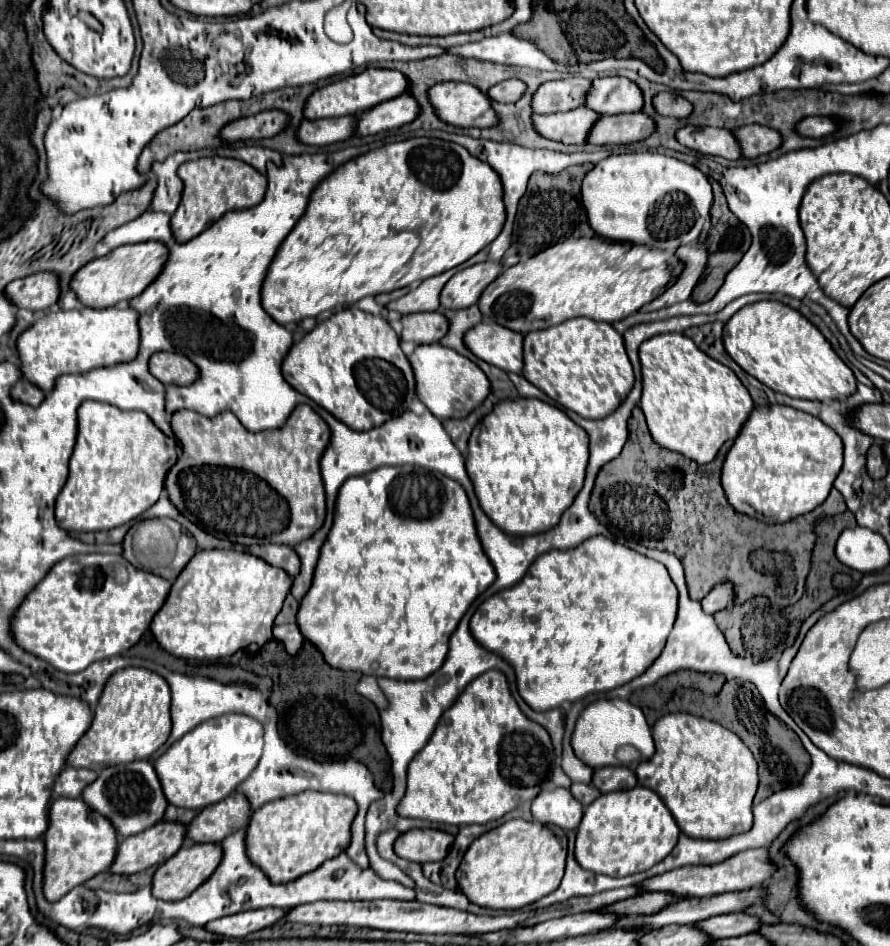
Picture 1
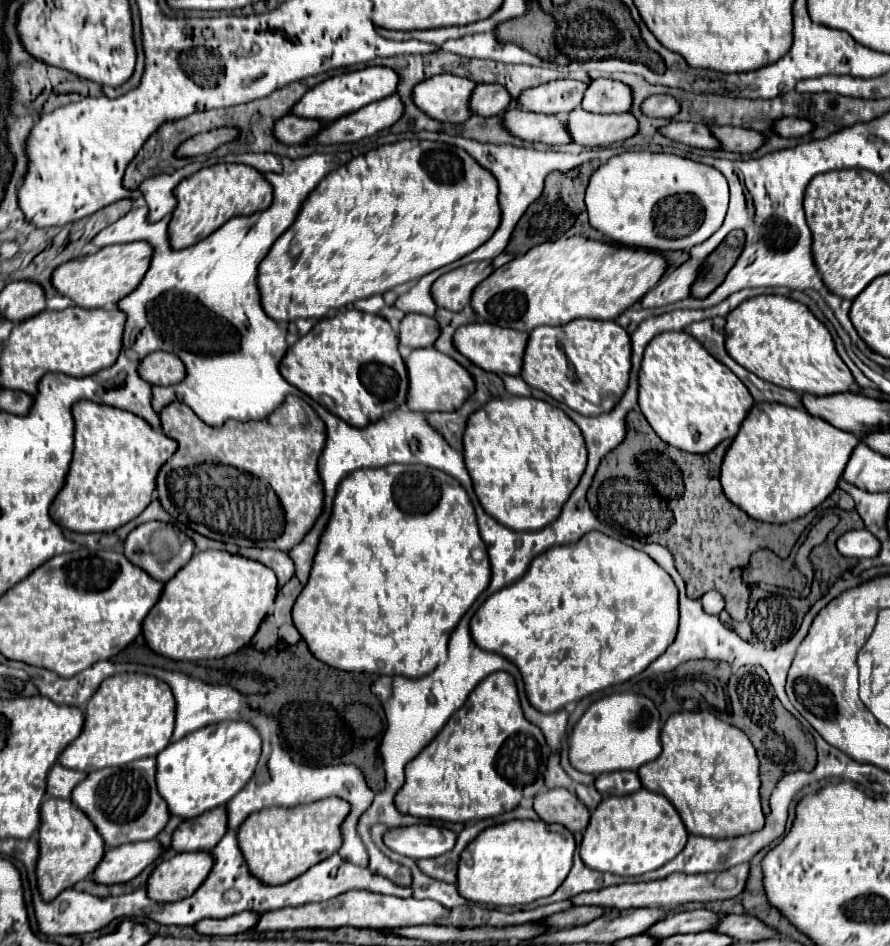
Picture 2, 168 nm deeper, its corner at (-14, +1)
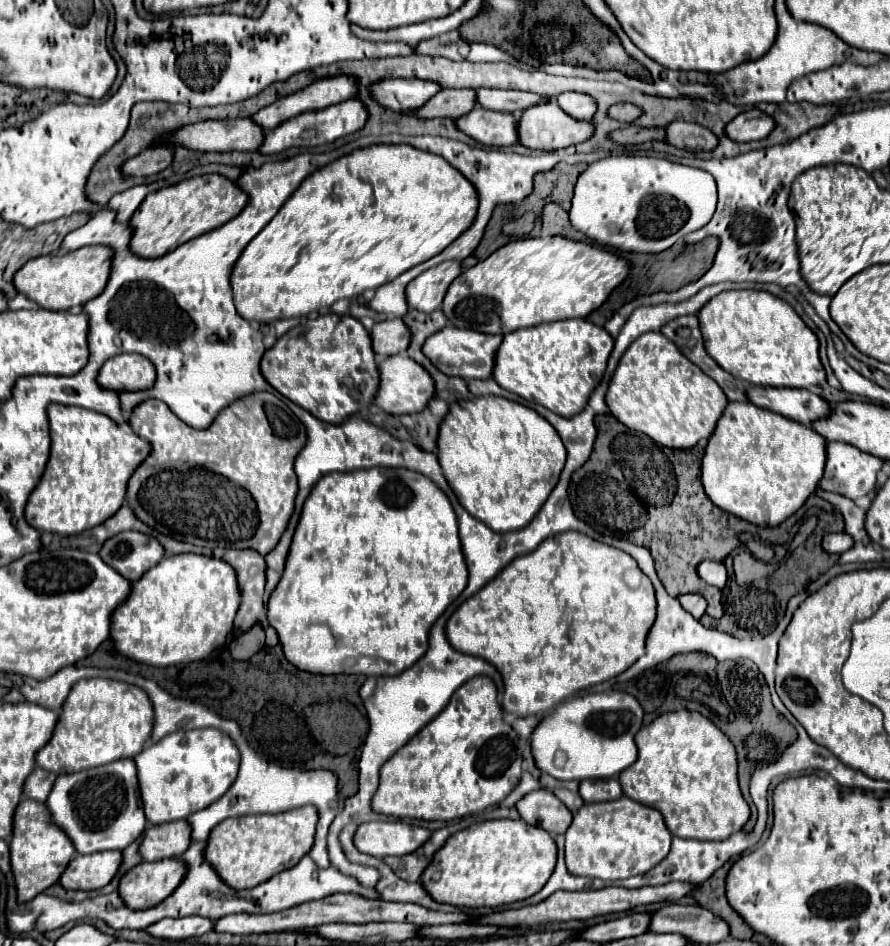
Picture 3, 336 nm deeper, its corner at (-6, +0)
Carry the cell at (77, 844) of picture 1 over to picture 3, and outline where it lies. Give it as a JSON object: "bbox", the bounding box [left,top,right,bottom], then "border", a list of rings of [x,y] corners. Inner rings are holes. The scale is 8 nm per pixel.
{"bbox":[11,800,77,902],"border":[[[21,800],[19,810],[15,810],[15,828],[11,838],[11,868],[17,884],[17,900],[29,902],[37,894],[59,882],[75,852],[77,850],[71,838],[53,822],[47,804],[37,800]]]}

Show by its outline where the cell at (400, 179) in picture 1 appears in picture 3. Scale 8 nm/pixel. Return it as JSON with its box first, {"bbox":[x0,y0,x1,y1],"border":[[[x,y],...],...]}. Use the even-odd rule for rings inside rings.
{"bbox":[231,144,479,322],"border":[[[375,144],[375,146],[355,150],[319,170],[315,170],[311,176],[307,176],[307,180],[303,180],[303,184],[297,188],[297,192],[293,192],[293,196],[287,200],[287,204],[283,204],[283,208],[277,212],[277,216],[271,220],[271,224],[267,224],[267,228],[263,228],[263,232],[259,236],[255,236],[255,240],[251,240],[251,244],[243,250],[243,256],[239,258],[239,264],[235,264],[235,272],[231,274],[233,292],[235,292],[235,308],[245,320],[275,322],[281,318],[307,316],[315,310],[329,308],[333,302],[337,302],[341,298],[361,296],[365,290],[379,288],[379,286],[395,280],[409,268],[443,252],[443,248],[453,244],[465,230],[471,228],[471,224],[477,216],[477,210],[479,210],[479,194],[477,194],[475,186],[461,172],[457,172],[457,168],[453,168],[443,156],[437,156],[437,154],[431,154],[425,150],[417,150],[407,144]]]}

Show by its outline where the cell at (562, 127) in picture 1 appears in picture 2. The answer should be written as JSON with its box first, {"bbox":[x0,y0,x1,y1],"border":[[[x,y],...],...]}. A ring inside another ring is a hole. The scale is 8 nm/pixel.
{"bbox":[501,109,571,145],"border":[[[507,109],[501,115],[503,127],[511,131],[511,135],[545,145],[563,145],[571,143],[571,137],[565,129],[565,121],[557,115],[541,115],[525,109]]]}

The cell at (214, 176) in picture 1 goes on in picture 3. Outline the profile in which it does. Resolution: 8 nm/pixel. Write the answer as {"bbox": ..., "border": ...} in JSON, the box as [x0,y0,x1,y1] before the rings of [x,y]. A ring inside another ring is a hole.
{"bbox":[131,174,249,258],"border":[[[221,174],[195,176],[179,184],[161,188],[147,196],[147,200],[139,206],[139,212],[135,212],[135,216],[131,218],[133,226],[131,250],[143,258],[165,256],[183,242],[189,242],[199,234],[205,234],[229,222],[247,206],[247,202],[249,196],[237,186],[237,182]]]}

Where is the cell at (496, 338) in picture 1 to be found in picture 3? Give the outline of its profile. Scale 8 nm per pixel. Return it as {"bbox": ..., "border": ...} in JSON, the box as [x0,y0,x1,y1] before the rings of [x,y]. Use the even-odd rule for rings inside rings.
{"bbox":[423,326,503,380],"border":[[[447,326],[441,332],[433,334],[425,346],[423,352],[431,358],[431,362],[445,374],[449,376],[461,376],[467,380],[479,378],[479,380],[487,380],[493,376],[493,366],[495,366],[495,354],[499,350],[503,342],[503,336],[491,336],[491,334],[483,334],[483,332],[473,332],[473,330],[461,330],[461,328],[453,328]]]}

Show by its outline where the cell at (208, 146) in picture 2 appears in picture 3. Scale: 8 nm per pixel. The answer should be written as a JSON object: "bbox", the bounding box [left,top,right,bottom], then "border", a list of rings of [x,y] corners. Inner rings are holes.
{"bbox":[123,146,173,176],"border":[[[165,146],[147,148],[147,152],[141,152],[139,156],[131,158],[127,164],[123,164],[123,172],[129,176],[153,176],[165,170],[173,162],[173,150]]]}

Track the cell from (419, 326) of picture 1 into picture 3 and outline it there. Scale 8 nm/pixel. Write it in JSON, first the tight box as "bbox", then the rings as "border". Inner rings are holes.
{"bbox":[371,318,411,354],"border":[[[389,318],[373,326],[371,338],[375,354],[405,354],[411,342],[411,330],[401,318]]]}

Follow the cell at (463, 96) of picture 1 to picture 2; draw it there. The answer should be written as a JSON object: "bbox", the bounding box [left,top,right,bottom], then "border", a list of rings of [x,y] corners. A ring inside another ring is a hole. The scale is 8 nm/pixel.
{"bbox":[413,75,475,123],"border":[[[435,75],[415,85],[413,101],[431,119],[443,123],[463,123],[471,117],[469,97],[475,83],[457,75]]]}

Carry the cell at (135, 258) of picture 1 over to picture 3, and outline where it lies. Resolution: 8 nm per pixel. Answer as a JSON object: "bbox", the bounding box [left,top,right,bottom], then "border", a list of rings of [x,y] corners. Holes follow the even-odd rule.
{"bbox":[15,246,113,310],"border":[[[85,246],[73,250],[65,256],[47,254],[37,260],[29,260],[17,274],[15,286],[21,294],[35,300],[39,306],[47,310],[69,310],[73,306],[81,306],[95,296],[99,296],[109,280],[113,262],[113,250],[109,246]]]}

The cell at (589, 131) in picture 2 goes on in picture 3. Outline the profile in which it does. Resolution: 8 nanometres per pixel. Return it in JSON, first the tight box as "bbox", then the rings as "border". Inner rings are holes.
{"bbox":[519,104,595,150],"border":[[[537,104],[535,108],[527,108],[519,120],[519,136],[521,144],[531,148],[531,150],[561,150],[573,144],[581,144],[589,140],[595,134],[595,124],[585,122],[585,120],[575,120],[573,116],[567,116],[557,104]]]}

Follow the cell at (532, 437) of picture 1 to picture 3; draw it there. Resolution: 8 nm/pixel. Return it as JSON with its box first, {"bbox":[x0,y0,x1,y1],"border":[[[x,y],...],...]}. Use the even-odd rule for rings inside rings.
{"bbox":[437,396,567,532],"border":[[[479,396],[451,404],[451,412],[439,428],[437,456],[443,474],[447,476],[453,492],[459,496],[463,508],[467,508],[467,512],[471,512],[477,520],[483,520],[483,524],[487,524],[493,532],[511,532],[525,528],[537,516],[559,482],[567,450],[559,432],[533,408],[501,396]]]}

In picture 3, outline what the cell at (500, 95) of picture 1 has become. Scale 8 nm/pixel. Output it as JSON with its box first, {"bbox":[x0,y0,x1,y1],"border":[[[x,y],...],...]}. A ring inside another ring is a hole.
{"bbox":[413,88,477,118],"border":[[[457,88],[457,90],[441,90],[437,92],[419,112],[413,112],[421,118],[461,118],[477,106],[477,92],[473,88]]]}

